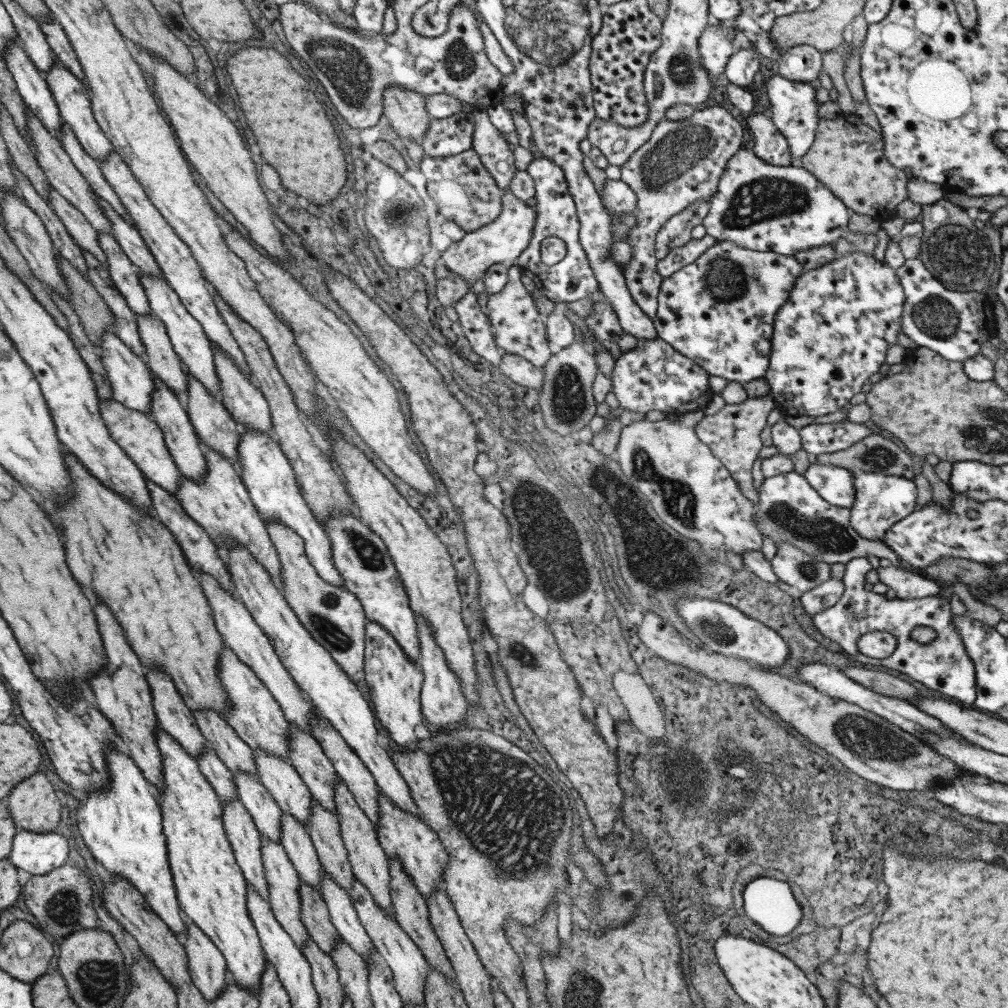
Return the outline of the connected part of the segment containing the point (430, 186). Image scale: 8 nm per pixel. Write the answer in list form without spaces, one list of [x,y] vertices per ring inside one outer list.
[[[474,149],[454,156],[424,156],[418,168],[426,177],[427,192],[438,213],[460,225],[467,233],[489,225],[501,211],[502,190],[498,188]]]

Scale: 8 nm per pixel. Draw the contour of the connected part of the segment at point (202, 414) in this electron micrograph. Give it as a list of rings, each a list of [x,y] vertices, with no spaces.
[[[184,366],[184,371],[187,374],[188,388],[183,403],[186,406],[186,411],[197,436],[204,446],[208,446],[216,452],[222,453],[225,459],[232,462],[234,464],[233,467],[241,476],[241,468],[239,467],[239,462],[237,462],[237,446],[242,436],[242,431],[240,431],[241,428],[238,422],[227,411],[221,400],[219,401],[217,398],[209,395],[208,389],[192,373],[186,370],[186,366]]]

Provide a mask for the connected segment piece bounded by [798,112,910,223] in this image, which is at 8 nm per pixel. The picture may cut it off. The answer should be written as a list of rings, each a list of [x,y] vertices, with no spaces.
[[[842,112],[842,115],[834,119],[819,119],[814,142],[808,152],[798,160],[798,165],[829,188],[852,212],[868,214],[882,223],[889,221],[897,211],[898,204],[907,198],[907,184],[910,178],[904,171],[890,164],[884,154],[884,145],[881,133],[872,130],[860,117],[854,116],[854,112]]]

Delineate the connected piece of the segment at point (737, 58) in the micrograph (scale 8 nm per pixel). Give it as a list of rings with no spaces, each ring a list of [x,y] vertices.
[[[753,48],[742,49],[732,55],[724,72],[730,83],[746,87],[757,82],[761,66],[759,55]]]

